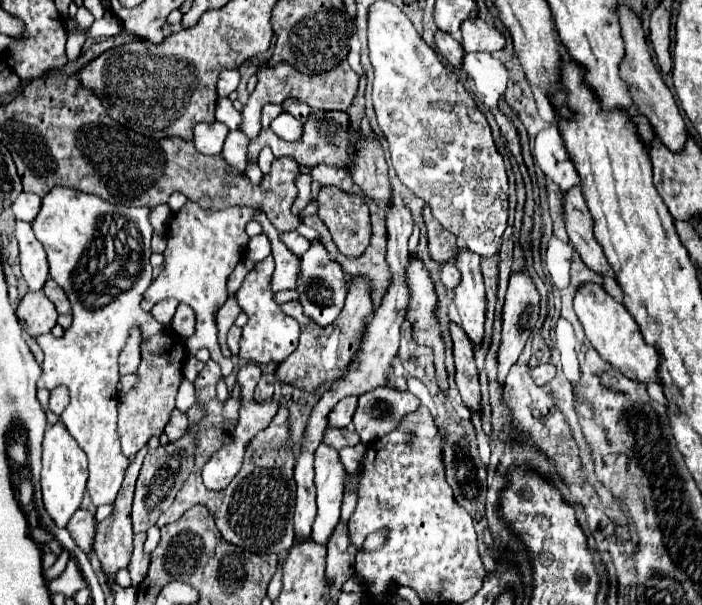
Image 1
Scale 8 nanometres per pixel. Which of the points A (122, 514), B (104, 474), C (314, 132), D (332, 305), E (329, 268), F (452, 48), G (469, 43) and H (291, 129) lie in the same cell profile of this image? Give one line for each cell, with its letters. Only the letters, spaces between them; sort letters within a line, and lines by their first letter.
A
B
C
D E
F
G
H

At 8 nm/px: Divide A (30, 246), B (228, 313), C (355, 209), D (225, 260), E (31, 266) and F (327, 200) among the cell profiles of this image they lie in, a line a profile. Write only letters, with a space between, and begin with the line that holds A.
A E
B
C F
D

